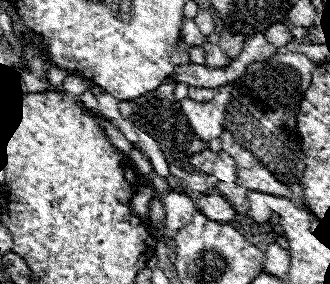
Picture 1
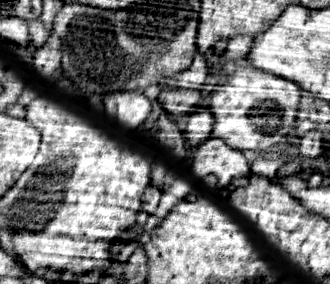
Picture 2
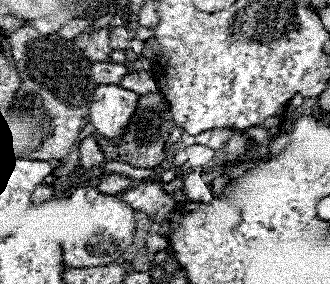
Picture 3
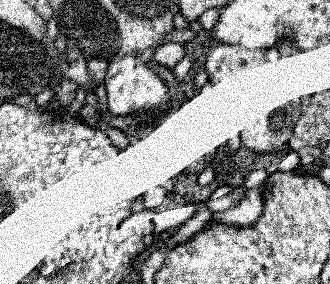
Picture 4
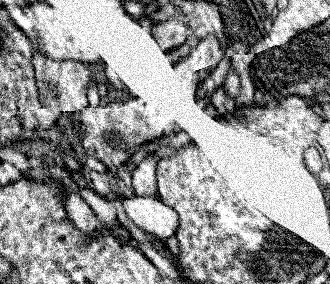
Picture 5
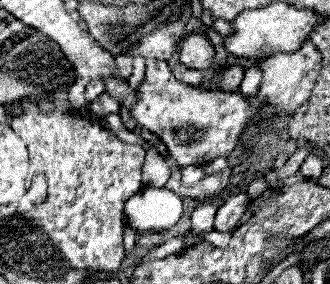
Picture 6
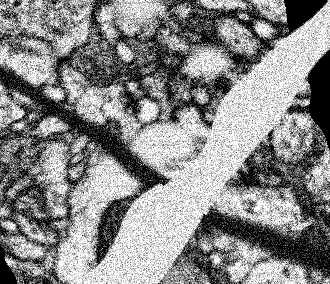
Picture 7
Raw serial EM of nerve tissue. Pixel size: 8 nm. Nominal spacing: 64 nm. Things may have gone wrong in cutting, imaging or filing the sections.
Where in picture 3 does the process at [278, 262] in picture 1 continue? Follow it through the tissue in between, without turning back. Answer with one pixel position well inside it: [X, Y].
[41, 194]

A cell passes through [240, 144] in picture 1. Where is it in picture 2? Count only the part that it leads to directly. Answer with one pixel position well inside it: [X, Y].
[138, 47]

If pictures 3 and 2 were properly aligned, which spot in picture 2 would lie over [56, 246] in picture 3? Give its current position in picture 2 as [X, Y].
[279, 68]

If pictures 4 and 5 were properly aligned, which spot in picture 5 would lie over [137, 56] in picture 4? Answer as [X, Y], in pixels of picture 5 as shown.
[201, 42]

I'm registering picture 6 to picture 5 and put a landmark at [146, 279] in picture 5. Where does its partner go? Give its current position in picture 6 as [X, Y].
[158, 280]

